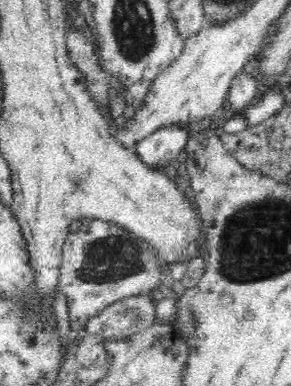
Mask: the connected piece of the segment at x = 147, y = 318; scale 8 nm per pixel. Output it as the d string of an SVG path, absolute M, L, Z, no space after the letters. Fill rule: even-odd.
M133 295L105 307L99 315L89 319L85 329L106 338L123 339L149 327L156 318L155 312L150 296Z

